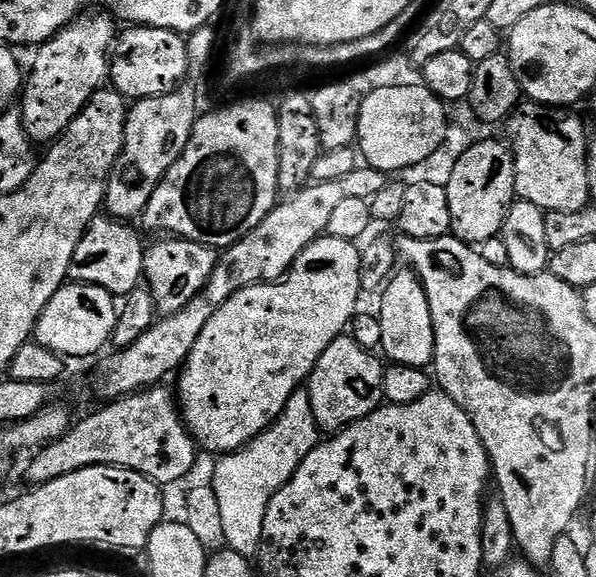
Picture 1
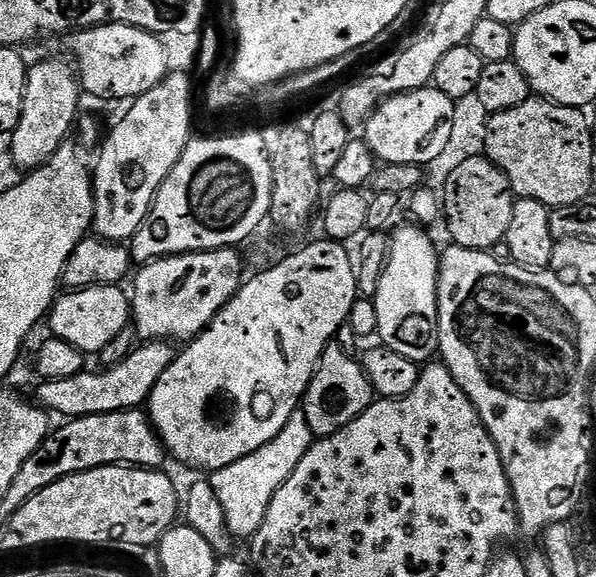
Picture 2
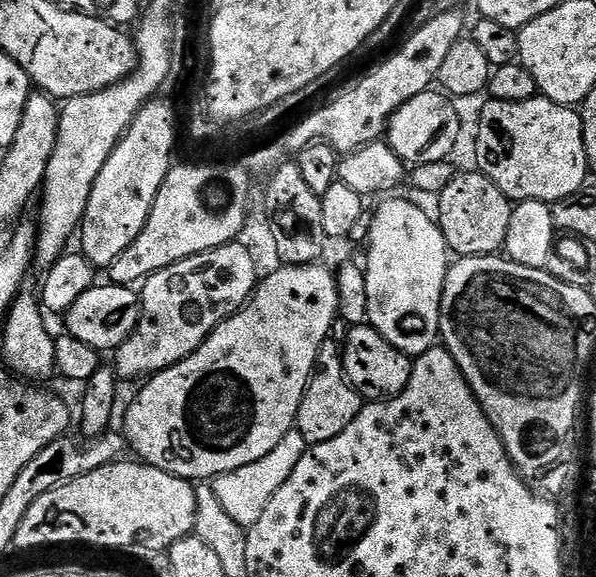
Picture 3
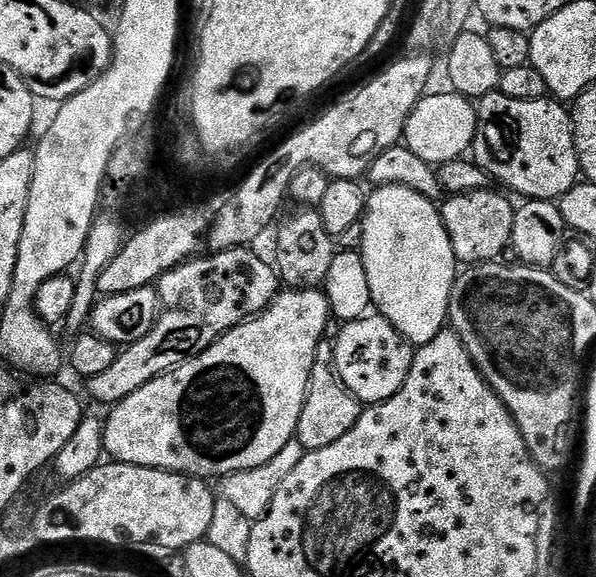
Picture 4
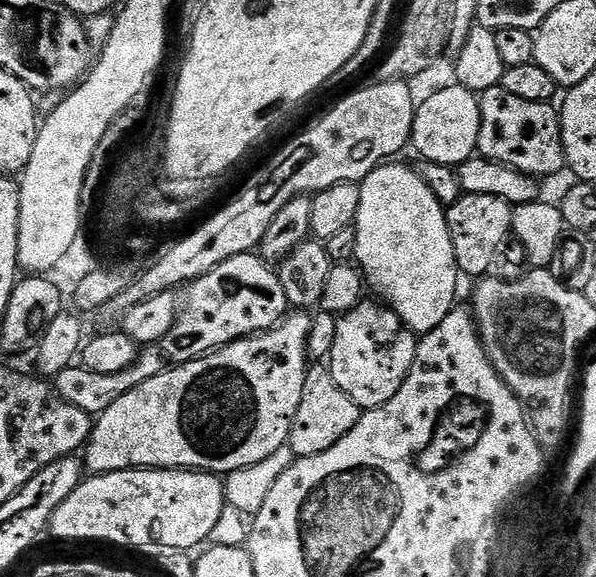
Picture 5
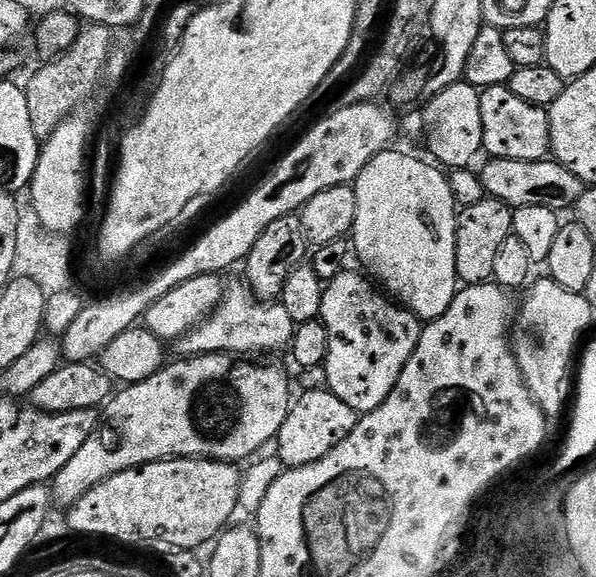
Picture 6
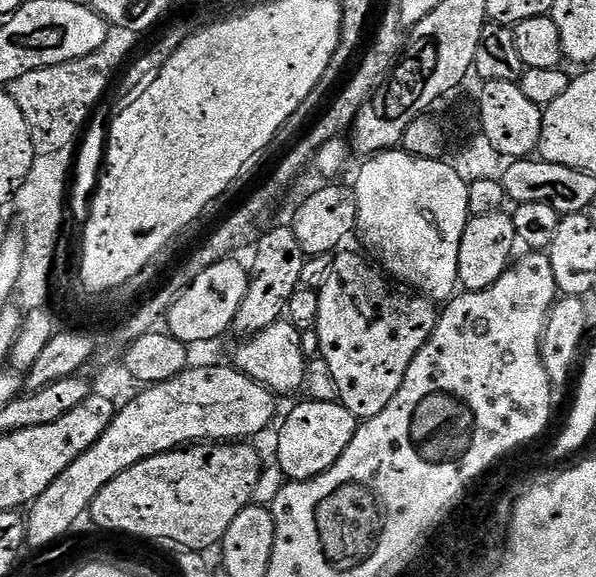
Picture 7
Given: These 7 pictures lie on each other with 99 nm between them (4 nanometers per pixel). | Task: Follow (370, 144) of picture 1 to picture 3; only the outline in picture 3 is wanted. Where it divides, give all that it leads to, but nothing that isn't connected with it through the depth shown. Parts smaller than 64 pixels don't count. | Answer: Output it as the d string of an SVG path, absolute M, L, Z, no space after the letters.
M429 90L404 103L394 113L388 125L386 139L405 163L415 166L449 157L456 140L462 134L460 116L453 104L455 103L445 93Z

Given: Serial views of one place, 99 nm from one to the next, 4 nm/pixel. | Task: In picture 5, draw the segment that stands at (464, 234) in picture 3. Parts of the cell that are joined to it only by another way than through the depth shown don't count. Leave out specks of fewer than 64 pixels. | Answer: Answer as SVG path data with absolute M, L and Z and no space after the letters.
M461 194L458 202L447 205L448 229L454 246L456 267L461 273L475 278L489 275L492 263L512 230L513 205L502 198L494 198L494 194Z

